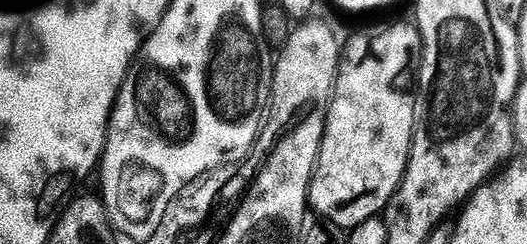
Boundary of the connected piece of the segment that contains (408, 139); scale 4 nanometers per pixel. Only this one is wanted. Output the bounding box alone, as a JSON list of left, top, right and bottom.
[309,21,421,228]

